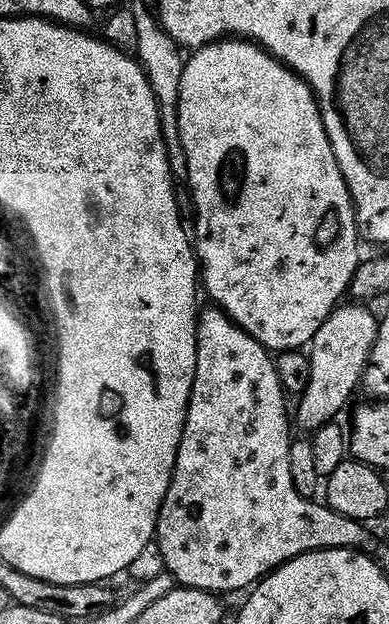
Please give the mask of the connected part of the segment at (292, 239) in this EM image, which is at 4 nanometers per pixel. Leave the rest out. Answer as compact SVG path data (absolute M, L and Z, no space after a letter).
M222 40L203 46L188 55L184 63L178 100L178 130L181 133L182 146L186 152L187 180L193 189L193 206L197 209L197 234L195 230L195 253L199 263L199 278L203 290L214 298L216 305L229 315L231 321L246 330L259 345L270 352L301 350L308 347L313 337L323 328L323 324L334 310L342 305L349 294L349 285L363 259L359 249L359 231L357 213L351 192L347 188L347 180L339 168L339 160L335 160L335 152L331 148L331 140L325 131L321 119L321 107L313 90L293 70L270 56L255 42L244 40Z

